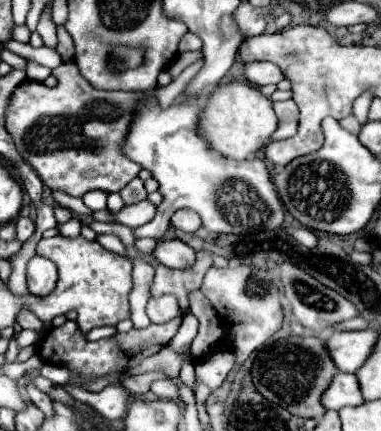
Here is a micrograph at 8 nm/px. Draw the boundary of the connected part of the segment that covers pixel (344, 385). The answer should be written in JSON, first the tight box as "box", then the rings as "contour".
{"box":[321,372,365,410],"contour":[[[339,372],[331,386],[327,388],[327,392],[321,398],[323,406],[327,410],[341,410],[343,406],[357,406],[363,404],[365,398],[361,396],[361,388],[357,384],[357,376],[355,374],[345,374]]]}

